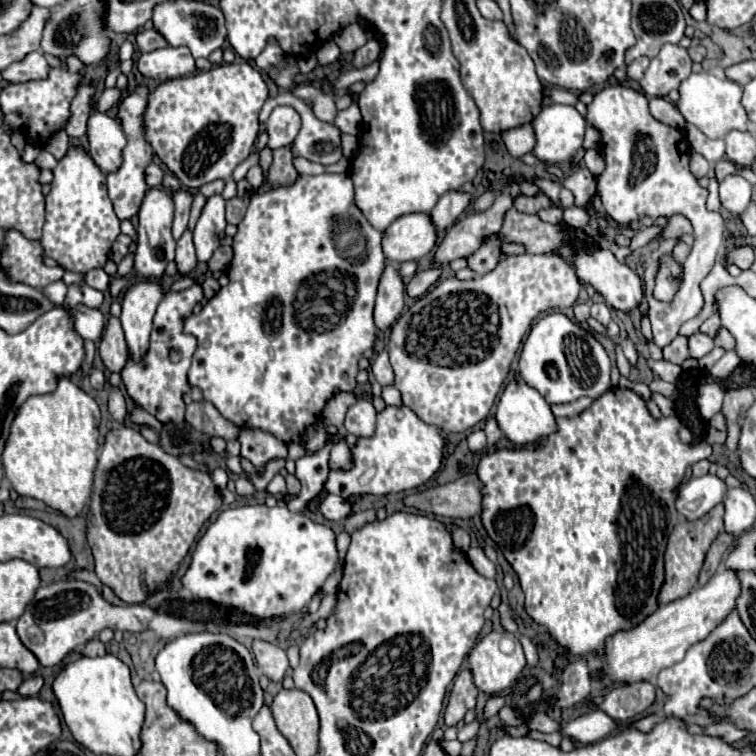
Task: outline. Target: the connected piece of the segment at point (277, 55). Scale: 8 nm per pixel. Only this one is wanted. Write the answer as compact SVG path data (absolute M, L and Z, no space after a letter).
M274 38L268 40L266 48L263 52L254 60L256 66L260 70L266 70L271 65L280 62L284 57L284 52L280 48L279 44Z

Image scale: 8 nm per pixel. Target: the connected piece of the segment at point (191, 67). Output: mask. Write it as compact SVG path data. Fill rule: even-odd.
M165 47L151 53L143 53L137 59L137 67L145 77L167 81L195 73L195 59L187 47Z

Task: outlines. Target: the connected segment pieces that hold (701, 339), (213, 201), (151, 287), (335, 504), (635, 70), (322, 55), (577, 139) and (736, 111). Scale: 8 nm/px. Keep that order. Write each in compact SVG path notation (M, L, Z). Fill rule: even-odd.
M693 333L691 337L689 337L689 355L693 357L693 359L701 359L701 357L705 357L709 351L713 351L715 349L715 341L709 337L709 335L705 335L705 333Z
M213 195L207 199L203 213L193 231L193 243L199 261L209 261L213 251L219 247L219 235L225 231L225 199Z
M155 281L135 283L123 295L121 325L125 331L129 357L133 361L141 361L147 353L151 321L153 321L153 315L155 315L161 299L163 299L161 287Z
M327 495L319 509L329 521L341 521L351 513L351 503L339 495Z
M639 57L639 59L635 59L635 61L627 67L627 75L629 75L629 79L639 81L639 79L643 77L647 65L649 65L649 57Z
M327 41L319 51L317 51L317 59L319 59L319 65L329 65L333 63L337 57L339 57L339 47L335 41Z
M549 105L533 119L537 145L533 149L535 157L555 165L571 161L577 149L583 145L585 119L571 105Z
M691 73L679 87L681 99L677 103L677 109L685 117L687 123L701 129L709 139L723 139L729 131L747 131L747 113L741 105L743 87L729 79L719 79L709 73Z

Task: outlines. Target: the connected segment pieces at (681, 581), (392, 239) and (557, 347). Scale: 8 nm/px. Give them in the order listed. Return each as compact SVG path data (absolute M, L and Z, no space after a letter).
M723 503L715 505L707 515L703 515L703 519L695 519L695 521L681 519L675 525L673 533L669 535L669 543L665 551L665 585L659 593L659 603L671 603L693 591L693 587L697 585L697 575L703 565L705 553L721 531L723 531Z
M411 213L395 219L387 231L383 231L381 247L385 259L391 263L417 261L433 251L437 243L437 231L431 217L425 213Z
M549 313L539 319L523 343L519 357L519 373L523 381L537 389L549 405L571 403L579 397L601 397L607 389L611 389L609 369L611 361L603 345L577 323L569 321L563 313Z

